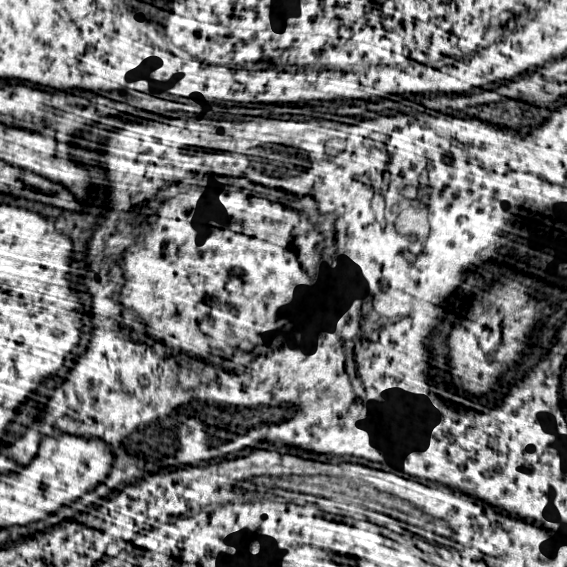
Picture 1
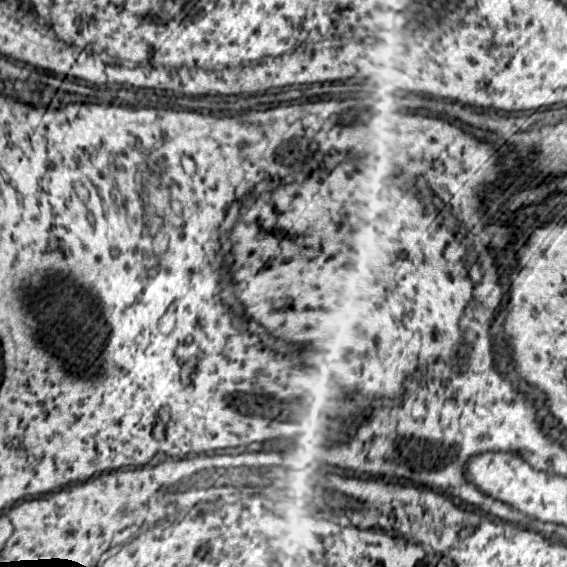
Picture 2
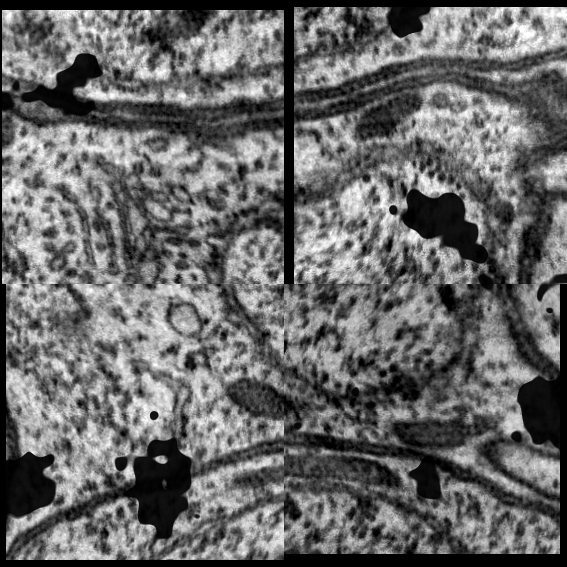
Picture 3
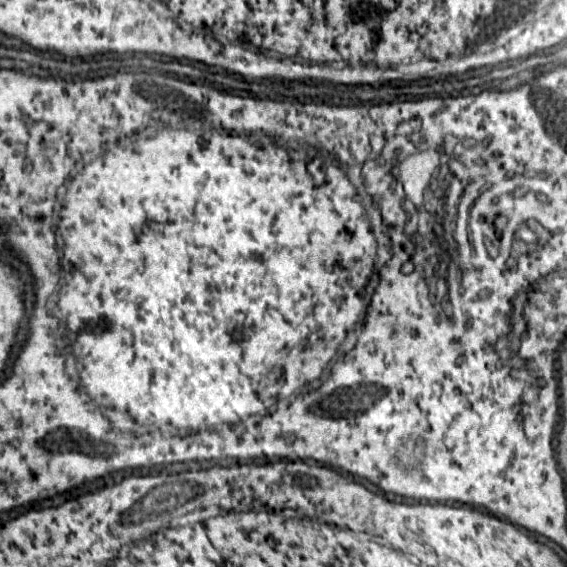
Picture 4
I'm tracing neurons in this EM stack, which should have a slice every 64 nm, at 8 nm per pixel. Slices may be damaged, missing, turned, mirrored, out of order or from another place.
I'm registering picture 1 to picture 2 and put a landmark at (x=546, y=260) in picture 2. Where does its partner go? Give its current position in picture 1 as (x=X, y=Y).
(x=18, y=248)

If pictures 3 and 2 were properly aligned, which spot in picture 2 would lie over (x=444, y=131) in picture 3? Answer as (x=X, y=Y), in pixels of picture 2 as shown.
(x=433, y=154)

